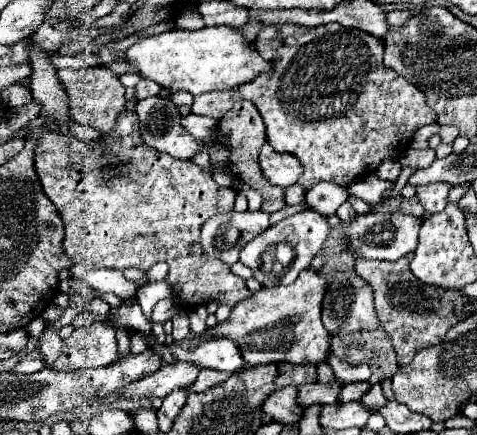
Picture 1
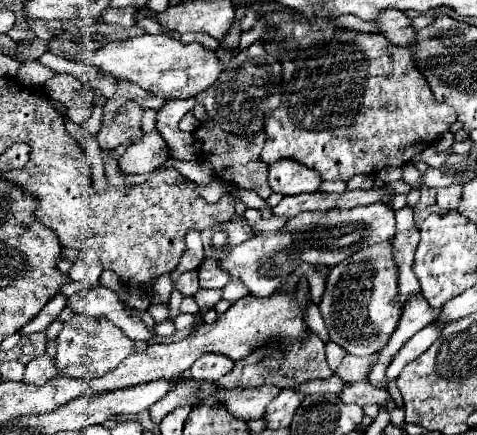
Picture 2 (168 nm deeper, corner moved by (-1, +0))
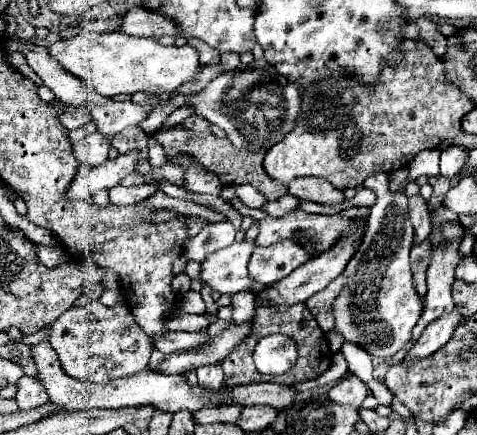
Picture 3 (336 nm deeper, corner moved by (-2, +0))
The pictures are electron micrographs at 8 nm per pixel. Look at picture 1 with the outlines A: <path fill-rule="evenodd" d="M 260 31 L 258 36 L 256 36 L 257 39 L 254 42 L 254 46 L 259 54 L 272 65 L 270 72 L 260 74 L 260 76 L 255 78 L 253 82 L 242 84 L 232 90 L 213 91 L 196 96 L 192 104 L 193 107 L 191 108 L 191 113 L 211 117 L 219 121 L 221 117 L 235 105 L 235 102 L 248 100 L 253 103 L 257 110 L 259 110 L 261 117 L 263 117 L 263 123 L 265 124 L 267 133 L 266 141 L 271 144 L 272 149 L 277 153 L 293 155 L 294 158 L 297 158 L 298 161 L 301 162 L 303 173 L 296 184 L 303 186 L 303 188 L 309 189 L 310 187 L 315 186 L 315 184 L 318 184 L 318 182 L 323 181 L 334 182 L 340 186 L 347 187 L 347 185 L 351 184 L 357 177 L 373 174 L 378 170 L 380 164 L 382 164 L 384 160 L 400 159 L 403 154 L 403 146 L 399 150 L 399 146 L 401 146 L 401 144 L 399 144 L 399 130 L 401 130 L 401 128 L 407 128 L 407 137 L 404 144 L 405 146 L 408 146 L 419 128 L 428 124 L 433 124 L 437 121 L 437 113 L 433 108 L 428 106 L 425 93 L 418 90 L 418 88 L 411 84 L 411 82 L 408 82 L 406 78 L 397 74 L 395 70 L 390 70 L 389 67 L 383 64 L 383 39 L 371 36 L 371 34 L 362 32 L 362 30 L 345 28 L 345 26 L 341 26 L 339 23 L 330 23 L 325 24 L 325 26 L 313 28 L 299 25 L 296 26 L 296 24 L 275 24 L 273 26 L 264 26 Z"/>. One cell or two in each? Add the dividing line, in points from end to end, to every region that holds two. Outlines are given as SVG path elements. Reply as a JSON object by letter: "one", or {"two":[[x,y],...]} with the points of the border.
{"A":"one"}

